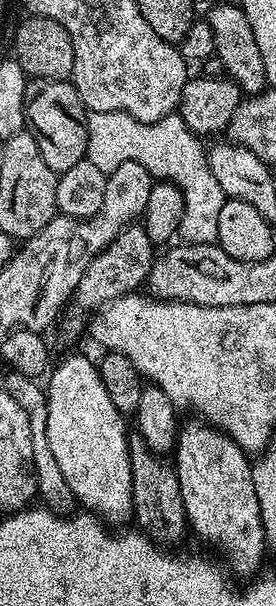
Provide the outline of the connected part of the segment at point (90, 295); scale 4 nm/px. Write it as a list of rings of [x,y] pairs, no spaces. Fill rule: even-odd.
[[[135,223],[120,231],[120,235],[116,235],[116,239],[112,239],[112,243],[108,243],[108,247],[104,247],[104,251],[100,251],[100,255],[96,255],[92,263],[88,263],[88,271],[84,271],[80,283],[75,287],[73,304],[65,310],[60,321],[63,339],[74,341],[81,333],[85,334],[88,329],[88,314],[91,311],[109,305],[117,297],[124,297],[128,293],[141,290],[155,256],[156,246],[148,239],[145,228],[141,224]],[[75,303],[78,305],[74,305]],[[86,312],[88,312],[87,317]]]

